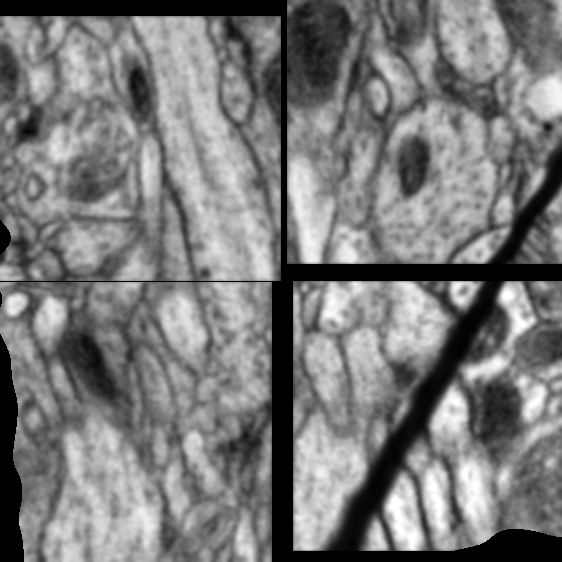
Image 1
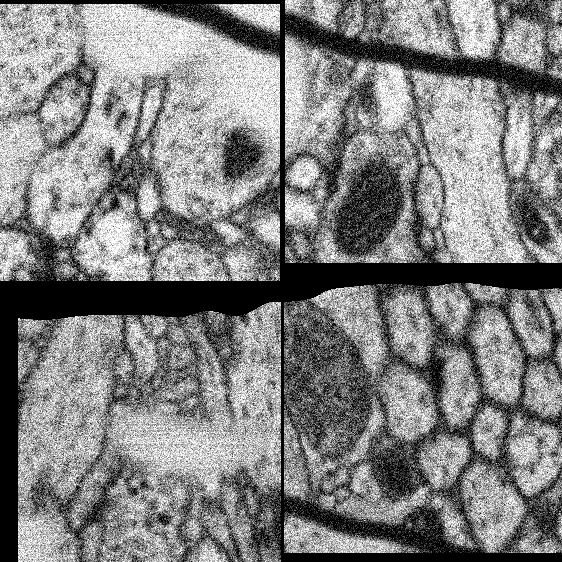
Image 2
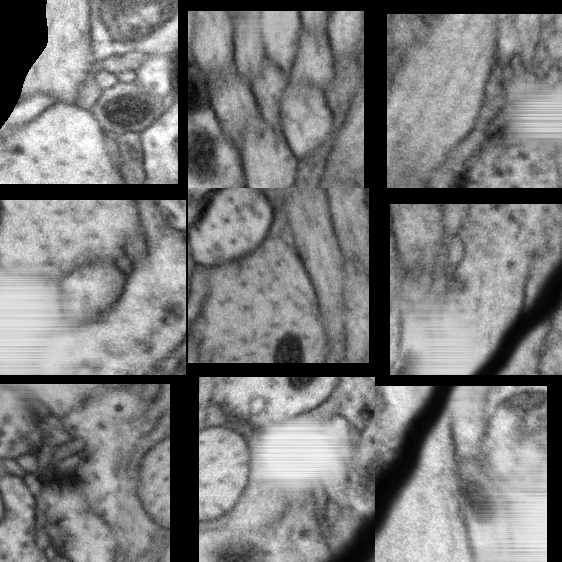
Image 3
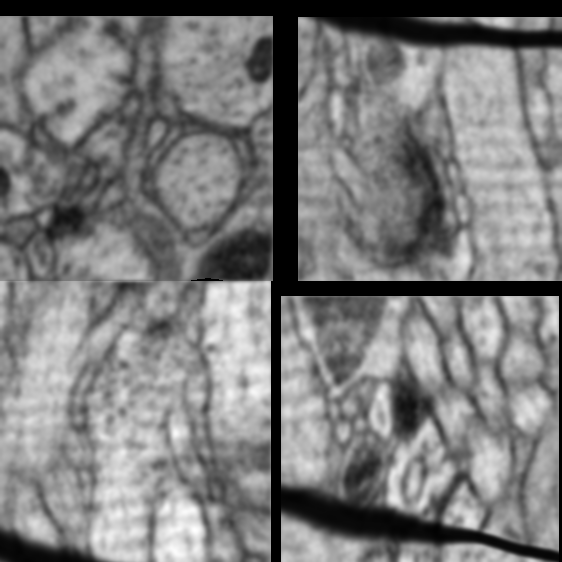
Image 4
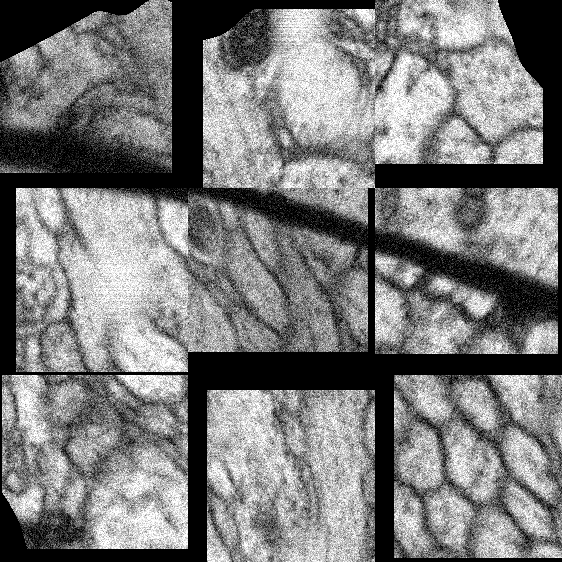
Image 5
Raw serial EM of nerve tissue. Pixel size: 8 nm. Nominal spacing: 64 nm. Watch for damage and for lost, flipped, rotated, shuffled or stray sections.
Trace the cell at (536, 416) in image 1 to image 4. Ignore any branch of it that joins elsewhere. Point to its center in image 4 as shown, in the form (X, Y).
(380, 416)

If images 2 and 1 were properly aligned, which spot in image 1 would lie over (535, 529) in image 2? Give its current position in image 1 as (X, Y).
(410, 358)

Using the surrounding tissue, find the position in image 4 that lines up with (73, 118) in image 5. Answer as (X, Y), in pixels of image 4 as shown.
(411, 246)

